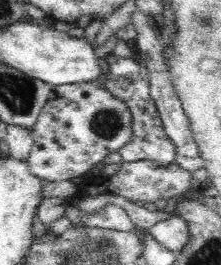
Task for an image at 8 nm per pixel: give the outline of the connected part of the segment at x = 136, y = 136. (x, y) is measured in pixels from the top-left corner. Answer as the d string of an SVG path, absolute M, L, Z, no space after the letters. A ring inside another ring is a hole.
M109 54L103 59L105 73L100 78L103 89L111 92L111 95L115 95L117 99L124 101L133 117L131 141L120 147L117 153L121 155L123 162L154 161L157 165L167 167L175 161L176 149L173 142L165 134L163 120L161 120L156 103L150 95L149 71L143 63L138 63L136 60L131 59L131 57L116 57L113 54ZM119 79L125 79L127 84L116 84Z

